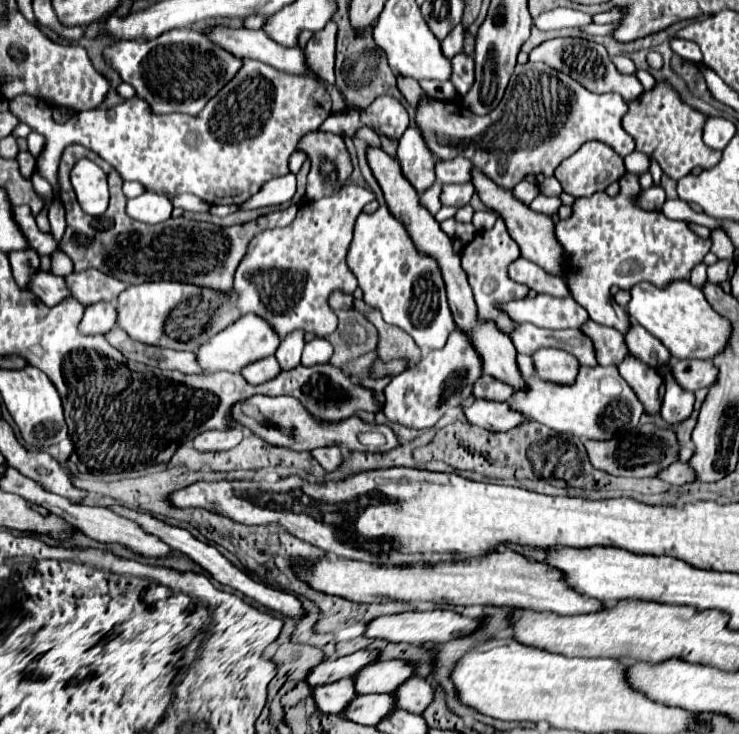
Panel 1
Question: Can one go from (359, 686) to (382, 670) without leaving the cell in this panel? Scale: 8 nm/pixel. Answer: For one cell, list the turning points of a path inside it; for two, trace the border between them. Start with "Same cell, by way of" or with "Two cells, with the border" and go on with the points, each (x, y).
Same cell, by way of (370, 675)

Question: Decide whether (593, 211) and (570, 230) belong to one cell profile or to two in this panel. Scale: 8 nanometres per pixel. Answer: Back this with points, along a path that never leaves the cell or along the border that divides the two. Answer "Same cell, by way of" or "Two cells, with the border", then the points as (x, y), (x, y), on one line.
Same cell, by way of (586, 216), (573, 233)

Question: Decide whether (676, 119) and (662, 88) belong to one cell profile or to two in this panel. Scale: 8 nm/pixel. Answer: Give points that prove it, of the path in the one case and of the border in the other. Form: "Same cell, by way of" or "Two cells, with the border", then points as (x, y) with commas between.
Same cell, by way of (675, 119), (669, 103)

